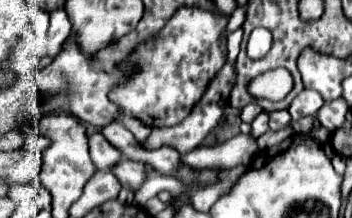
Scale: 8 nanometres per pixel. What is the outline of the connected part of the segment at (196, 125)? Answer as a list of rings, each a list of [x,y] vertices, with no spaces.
[[[226,63],[226,65],[216,73],[216,77],[210,81],[210,85],[206,87],[204,95],[202,95],[202,99],[192,107],[190,115],[188,115],[182,123],[178,123],[178,125],[174,125],[174,127],[154,127],[152,133],[150,133],[150,137],[146,139],[144,147],[148,147],[148,149],[158,149],[158,147],[162,147],[162,145],[170,145],[170,147],[174,147],[180,155],[188,153],[190,149],[196,149],[196,147],[202,143],[202,139],[206,137],[206,133],[212,131],[212,129],[220,123],[220,119],[222,119],[222,111],[224,111],[224,105],[226,105],[226,101],[228,101],[230,89],[232,89],[230,85],[232,85],[232,81],[234,81],[232,75],[234,75],[234,63]]]

